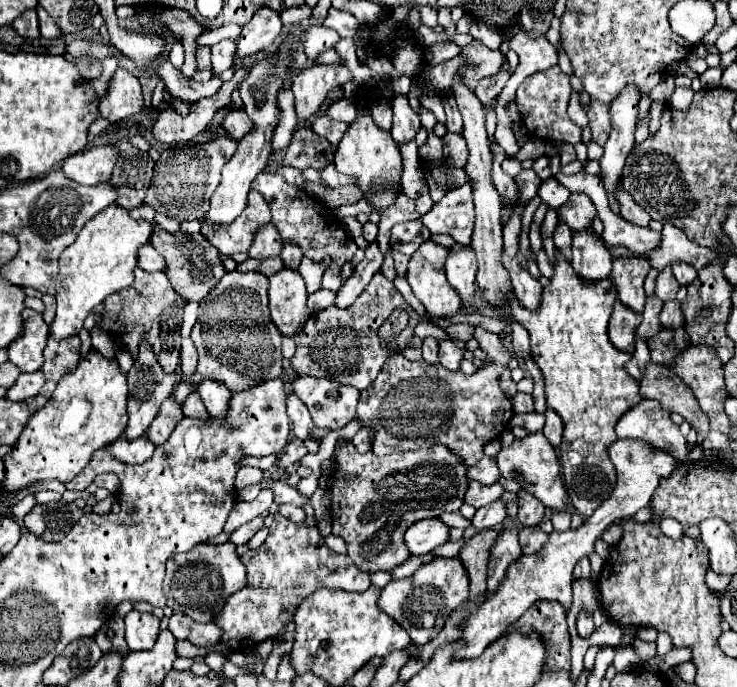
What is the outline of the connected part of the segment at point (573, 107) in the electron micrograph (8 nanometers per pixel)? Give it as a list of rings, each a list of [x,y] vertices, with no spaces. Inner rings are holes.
[[[572,91],[572,97],[570,97],[570,107],[568,107],[568,117],[574,119],[574,123],[578,123],[582,129],[588,127],[588,119],[586,119],[586,113],[580,105],[580,99],[578,99],[578,93]]]

